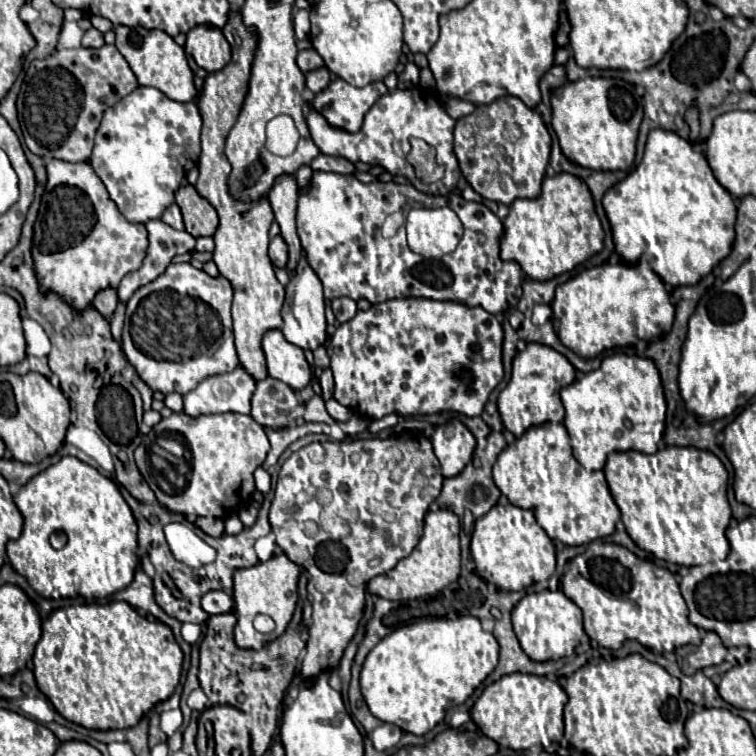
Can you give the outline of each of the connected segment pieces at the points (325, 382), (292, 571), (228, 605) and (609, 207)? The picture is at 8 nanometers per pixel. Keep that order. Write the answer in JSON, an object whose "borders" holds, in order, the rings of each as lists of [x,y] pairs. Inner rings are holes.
{"borders":[[[[325,369],[323,375],[321,375],[321,389],[323,389],[323,399],[325,401],[333,397],[333,375],[331,375],[329,369]]],[[[285,553],[273,555],[265,563],[257,563],[249,569],[235,571],[235,613],[237,613],[237,627],[235,627],[235,641],[243,649],[257,649],[263,647],[265,641],[275,639],[287,627],[293,617],[293,609],[297,603],[297,581],[299,581],[299,565],[293,563]],[[257,613],[265,613],[275,621],[275,631],[271,635],[259,633],[253,627],[253,617]]],[[[209,591],[209,593],[205,593],[201,605],[209,615],[219,615],[219,613],[233,611],[233,599],[225,591]]],[[[653,129],[649,133],[641,163],[627,179],[613,185],[605,193],[603,207],[611,223],[615,251],[629,263],[647,261],[649,267],[669,287],[695,285],[705,275],[709,275],[711,269],[723,261],[733,247],[735,203],[731,195],[717,183],[705,155],[697,153],[689,141],[681,139],[673,131]]]]}

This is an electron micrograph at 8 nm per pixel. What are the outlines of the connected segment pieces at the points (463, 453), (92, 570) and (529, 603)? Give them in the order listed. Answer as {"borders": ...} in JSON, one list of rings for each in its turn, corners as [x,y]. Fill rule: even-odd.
{"borders":[[[[453,419],[435,429],[431,445],[441,463],[443,477],[457,477],[473,457],[477,441],[461,421]]],[[[63,457],[59,463],[35,475],[23,487],[23,491],[15,495],[13,501],[23,515],[23,531],[19,539],[7,543],[7,557],[11,567],[19,575],[23,575],[41,597],[45,599],[67,599],[67,597],[99,599],[101,597],[103,599],[107,595],[125,589],[133,581],[133,573],[139,563],[137,523],[119,487],[111,477],[101,475],[95,467],[81,463],[77,457]],[[51,533],[63,533],[67,537],[67,545],[59,551],[53,549],[49,545]]],[[[541,591],[525,595],[513,609],[511,614],[512,626],[521,643],[521,649],[529,655],[533,661],[557,661],[561,657],[567,657],[575,651],[583,631],[583,617],[581,609],[565,597],[561,591]]]]}

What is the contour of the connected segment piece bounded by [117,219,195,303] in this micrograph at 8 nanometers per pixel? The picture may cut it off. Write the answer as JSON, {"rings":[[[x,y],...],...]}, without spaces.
{"rings":[[[159,219],[147,223],[149,231],[149,249],[141,269],[125,275],[117,287],[119,301],[127,303],[129,297],[145,283],[151,283],[157,275],[165,271],[171,259],[179,253],[189,253],[195,245],[195,239],[187,231],[177,231]]]}

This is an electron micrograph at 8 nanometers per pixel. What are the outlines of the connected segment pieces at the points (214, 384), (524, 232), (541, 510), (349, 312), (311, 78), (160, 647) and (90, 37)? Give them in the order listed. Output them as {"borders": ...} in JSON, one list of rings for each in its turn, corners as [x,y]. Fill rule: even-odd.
{"borders":[[[[241,367],[225,375],[201,381],[189,395],[183,395],[183,411],[191,417],[209,413],[249,413],[255,379]]],[[[555,175],[543,181],[543,193],[537,199],[517,199],[509,205],[509,215],[503,221],[503,239],[501,239],[501,259],[517,261],[527,277],[535,281],[547,281],[561,273],[571,271],[575,265],[587,261],[591,255],[603,249],[603,227],[595,213],[593,199],[585,183],[573,175]]],[[[561,423],[531,427],[521,439],[507,445],[493,465],[499,491],[517,507],[533,511],[537,523],[551,539],[577,547],[615,531],[619,507],[615,505],[603,471],[587,471],[575,461],[567,429]]],[[[349,297],[335,299],[335,301],[331,303],[331,309],[333,309],[333,313],[335,313],[335,317],[337,317],[339,323],[345,323],[345,321],[353,319],[355,313],[357,313],[357,305],[355,305],[355,301],[351,301]]],[[[321,67],[321,69],[315,69],[315,71],[309,71],[305,75],[307,79],[307,87],[313,91],[313,93],[321,93],[327,85],[329,85],[329,69],[327,67]]],[[[81,603],[53,611],[43,621],[43,635],[35,647],[35,681],[39,691],[53,703],[57,713],[67,721],[85,729],[129,729],[153,709],[159,701],[165,701],[175,691],[181,677],[183,653],[173,637],[173,631],[161,621],[149,621],[141,617],[129,603]]],[[[95,27],[85,31],[83,47],[103,47],[103,45],[105,45],[105,41],[103,41],[103,33],[101,31],[97,31]]]]}

